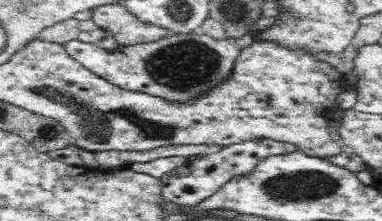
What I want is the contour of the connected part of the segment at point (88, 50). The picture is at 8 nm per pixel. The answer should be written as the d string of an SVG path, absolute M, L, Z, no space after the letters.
M199 31L169 33L158 41L129 47L118 45L113 50L105 50L98 44L83 43L77 39L63 44L63 48L77 64L121 89L141 90L142 93L177 103L197 99L207 88L223 81L233 71L233 63L240 50L229 38L217 39Z

